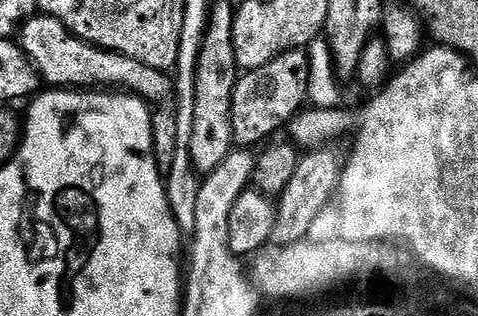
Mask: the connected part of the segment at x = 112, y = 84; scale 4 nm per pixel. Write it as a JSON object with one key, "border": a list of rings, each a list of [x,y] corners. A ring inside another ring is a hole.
{"border":[[[30,16],[19,29],[17,42],[39,71],[40,79],[51,88],[122,90],[133,96],[140,96],[155,106],[170,101],[167,100],[170,96],[172,99],[173,80],[167,72],[157,70],[153,66],[145,66],[145,62],[137,62],[137,58],[107,52],[96,44],[85,42],[69,31],[65,22],[52,16]]]}

